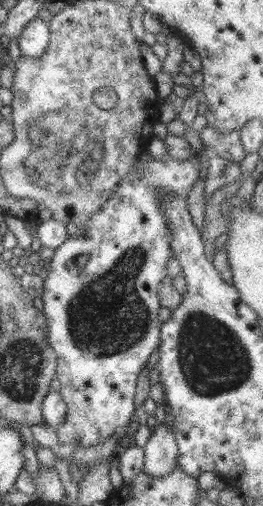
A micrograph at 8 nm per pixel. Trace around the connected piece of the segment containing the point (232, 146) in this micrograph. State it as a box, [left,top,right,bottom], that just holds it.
[200,126,245,162]

